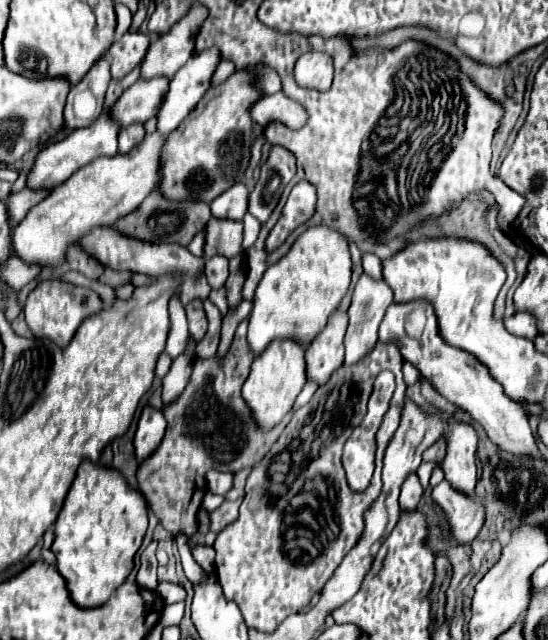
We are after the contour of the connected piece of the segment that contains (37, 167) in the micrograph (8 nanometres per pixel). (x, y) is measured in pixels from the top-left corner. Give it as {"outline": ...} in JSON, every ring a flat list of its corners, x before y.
{"outline":[[102,112,100,118,92,126,78,128,72,134,68,134,64,140,52,142,48,148,44,148,36,156,32,168,26,176,26,188,30,188,30,190,50,190,52,186,64,182,78,168,86,166,94,158,98,158,98,156,116,156,116,154,118,154,118,126,110,118,108,112]]}

